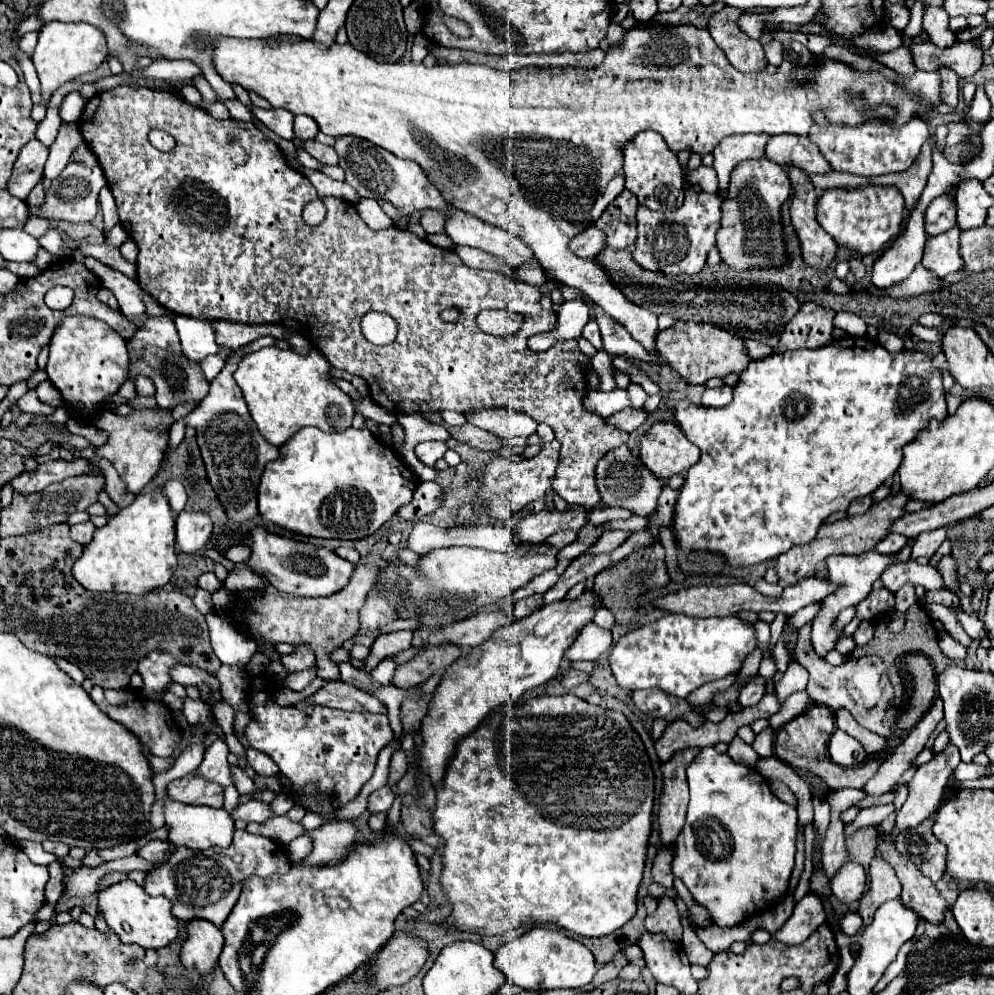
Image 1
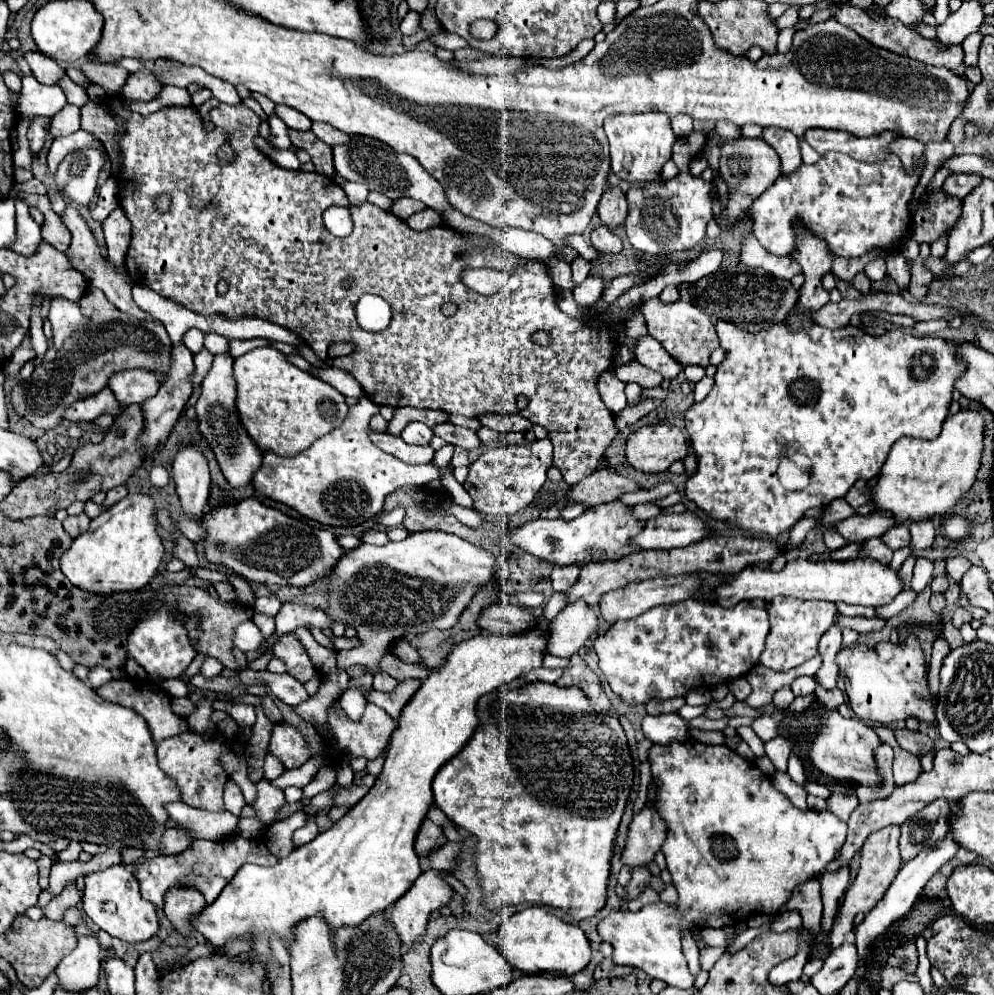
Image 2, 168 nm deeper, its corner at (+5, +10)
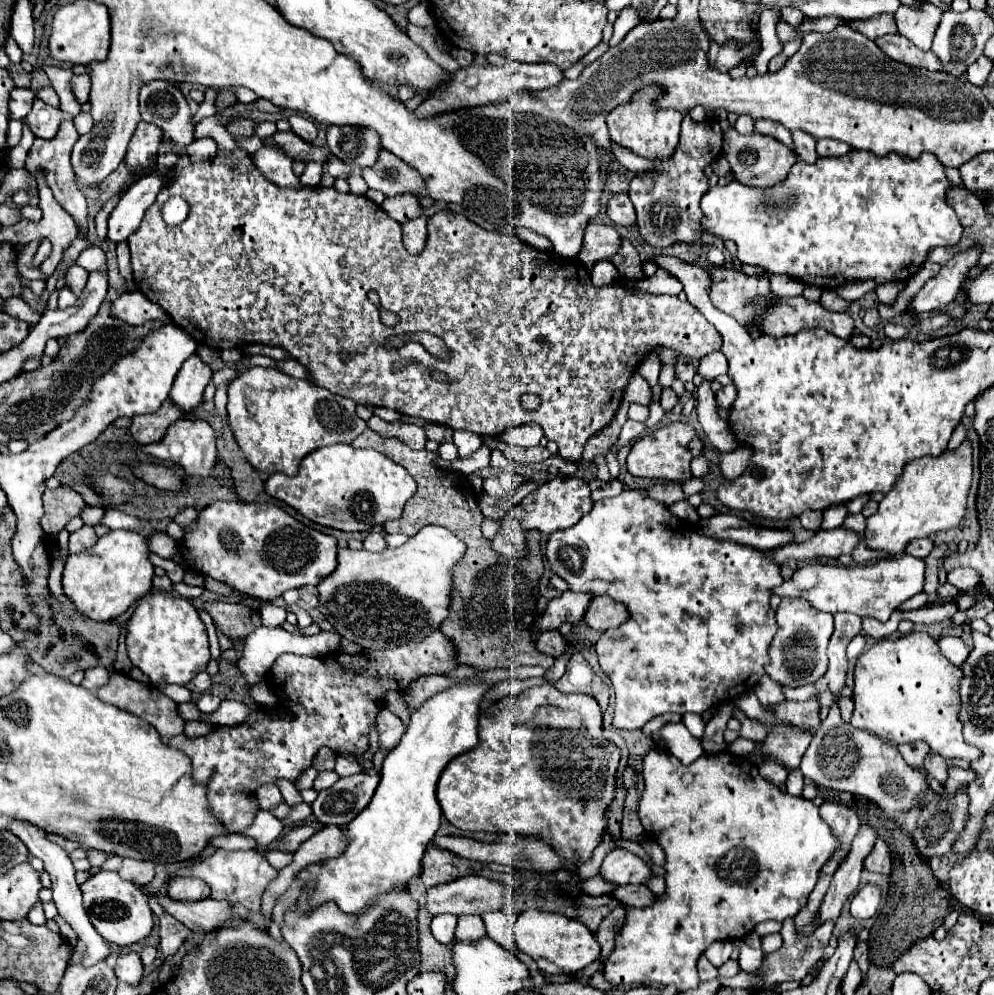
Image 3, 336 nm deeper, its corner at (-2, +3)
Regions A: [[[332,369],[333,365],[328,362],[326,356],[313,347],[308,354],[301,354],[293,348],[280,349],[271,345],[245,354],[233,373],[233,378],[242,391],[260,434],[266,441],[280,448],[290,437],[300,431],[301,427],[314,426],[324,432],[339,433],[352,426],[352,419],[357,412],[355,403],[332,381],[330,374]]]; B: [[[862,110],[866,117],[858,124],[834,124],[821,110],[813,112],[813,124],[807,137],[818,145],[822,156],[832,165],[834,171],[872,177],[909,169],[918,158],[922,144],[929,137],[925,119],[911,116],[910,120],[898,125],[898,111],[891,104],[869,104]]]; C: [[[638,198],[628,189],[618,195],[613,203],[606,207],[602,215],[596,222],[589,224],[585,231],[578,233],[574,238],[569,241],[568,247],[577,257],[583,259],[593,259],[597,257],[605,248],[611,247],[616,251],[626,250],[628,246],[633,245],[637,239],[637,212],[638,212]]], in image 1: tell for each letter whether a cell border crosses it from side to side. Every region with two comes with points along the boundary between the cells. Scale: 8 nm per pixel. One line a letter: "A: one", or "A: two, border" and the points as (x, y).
A: one
B: one
C: two, border (592, 224), (602, 232), (605, 245)

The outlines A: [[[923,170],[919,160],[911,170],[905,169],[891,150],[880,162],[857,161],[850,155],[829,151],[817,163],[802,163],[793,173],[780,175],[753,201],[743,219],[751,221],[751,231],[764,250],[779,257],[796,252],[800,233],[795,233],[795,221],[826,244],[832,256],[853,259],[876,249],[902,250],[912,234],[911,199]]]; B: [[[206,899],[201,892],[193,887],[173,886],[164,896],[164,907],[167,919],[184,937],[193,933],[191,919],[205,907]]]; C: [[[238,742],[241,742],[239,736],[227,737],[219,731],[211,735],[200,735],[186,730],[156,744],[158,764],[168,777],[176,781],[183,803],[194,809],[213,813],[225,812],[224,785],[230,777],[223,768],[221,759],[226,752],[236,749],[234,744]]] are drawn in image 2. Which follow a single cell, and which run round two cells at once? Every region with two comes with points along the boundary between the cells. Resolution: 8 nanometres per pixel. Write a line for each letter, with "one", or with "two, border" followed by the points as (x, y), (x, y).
A: one
B: one
C: one

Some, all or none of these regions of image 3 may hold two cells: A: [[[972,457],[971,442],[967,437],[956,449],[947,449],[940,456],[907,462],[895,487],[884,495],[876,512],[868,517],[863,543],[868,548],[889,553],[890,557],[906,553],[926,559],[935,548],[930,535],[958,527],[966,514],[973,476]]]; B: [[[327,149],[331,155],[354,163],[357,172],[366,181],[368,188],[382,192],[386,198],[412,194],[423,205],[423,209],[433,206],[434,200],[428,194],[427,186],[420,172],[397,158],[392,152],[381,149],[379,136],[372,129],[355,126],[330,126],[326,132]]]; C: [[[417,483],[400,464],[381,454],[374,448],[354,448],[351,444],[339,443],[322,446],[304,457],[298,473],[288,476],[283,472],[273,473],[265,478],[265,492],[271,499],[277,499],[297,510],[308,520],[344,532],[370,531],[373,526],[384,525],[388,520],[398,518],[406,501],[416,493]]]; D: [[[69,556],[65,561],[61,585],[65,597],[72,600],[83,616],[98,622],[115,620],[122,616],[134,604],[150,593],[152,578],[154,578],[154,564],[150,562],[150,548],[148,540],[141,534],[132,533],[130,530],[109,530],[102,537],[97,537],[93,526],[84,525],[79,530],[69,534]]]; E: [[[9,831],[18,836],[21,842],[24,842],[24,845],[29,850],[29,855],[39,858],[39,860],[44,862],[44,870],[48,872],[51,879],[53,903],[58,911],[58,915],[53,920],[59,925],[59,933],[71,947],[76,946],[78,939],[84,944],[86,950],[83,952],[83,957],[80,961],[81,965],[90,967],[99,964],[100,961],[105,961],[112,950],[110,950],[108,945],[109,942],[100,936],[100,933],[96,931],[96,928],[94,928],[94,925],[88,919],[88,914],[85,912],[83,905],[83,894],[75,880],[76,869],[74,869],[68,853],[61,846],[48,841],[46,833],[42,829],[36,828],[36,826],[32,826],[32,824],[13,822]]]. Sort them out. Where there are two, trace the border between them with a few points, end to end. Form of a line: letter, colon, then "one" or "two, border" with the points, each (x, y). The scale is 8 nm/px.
A: two, border (928, 537), (912, 539), (904, 548), (905, 552)
B: two, border (381, 149), (372, 164), (358, 169)
C: one
D: two, border (98, 537), (90, 547), (69, 554)
E: two, border (58, 913), (70, 926), (78, 938)

